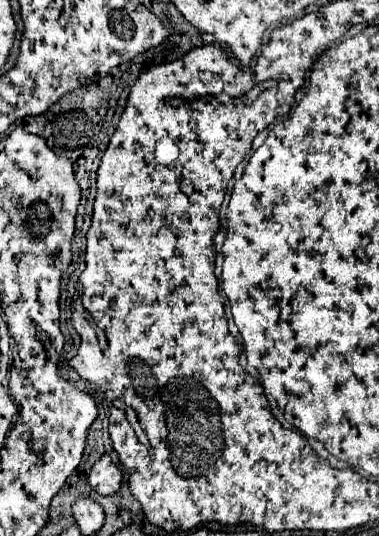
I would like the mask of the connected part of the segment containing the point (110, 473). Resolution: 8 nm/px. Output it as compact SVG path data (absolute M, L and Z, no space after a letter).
M104 453L92 467L90 475L88 475L88 483L90 487L100 493L100 495L112 495L120 489L122 483L122 473L118 471L118 467L110 461L110 457Z

